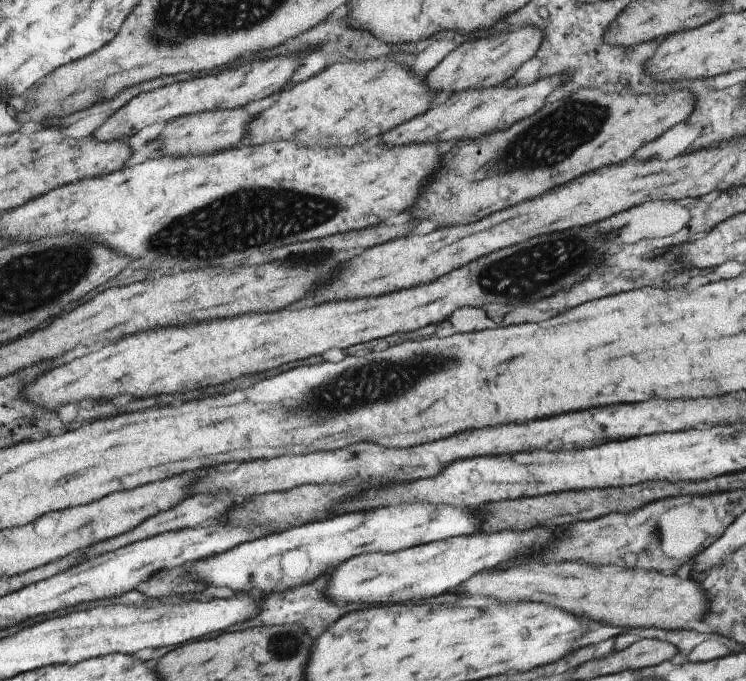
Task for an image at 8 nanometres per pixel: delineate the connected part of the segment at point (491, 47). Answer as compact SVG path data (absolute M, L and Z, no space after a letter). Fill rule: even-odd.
M526 26L515 29L514 31L505 30L503 33L493 36L469 37L461 40L460 44L453 47L425 76L424 85L432 93L435 92L437 98L448 97L457 91L468 91L471 89L481 90L488 87L495 87L506 81L526 60L534 56L541 40L541 33L533 27Z

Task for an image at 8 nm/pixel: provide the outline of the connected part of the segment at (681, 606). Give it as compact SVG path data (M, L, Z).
M561 562L561 564L531 564L531 566L519 566L519 568L509 568L509 570L493 570L493 572L479 572L471 576L463 584L463 596L469 598L473 594L493 594L499 602L513 602L513 600L533 600L533 602L545 602L549 606L557 606L561 610L573 612L587 616L591 620L603 622L603 624L613 624L613 626L641 626L641 628L665 628L665 630L679 629L685 622L698 620L702 622L704 614L708 611L706 602L706 591L699 585L695 586L689 580L679 580L677 576L661 576L657 572L645 572L645 570L621 570L615 566L585 566L585 564L571 564L571 562Z

